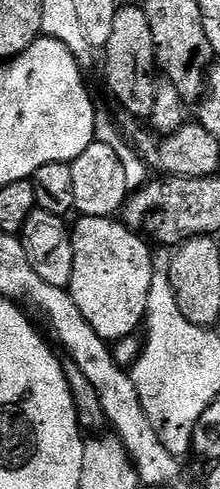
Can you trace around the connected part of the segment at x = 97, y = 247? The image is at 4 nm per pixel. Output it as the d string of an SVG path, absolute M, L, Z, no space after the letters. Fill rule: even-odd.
M88 215L76 218L71 227L73 241L73 277L70 292L77 309L81 309L85 321L93 325L94 331L108 341L130 339L135 330L144 326L147 318L147 298L153 285L153 254L148 240L142 235L130 231L122 221L115 217L102 219Z

